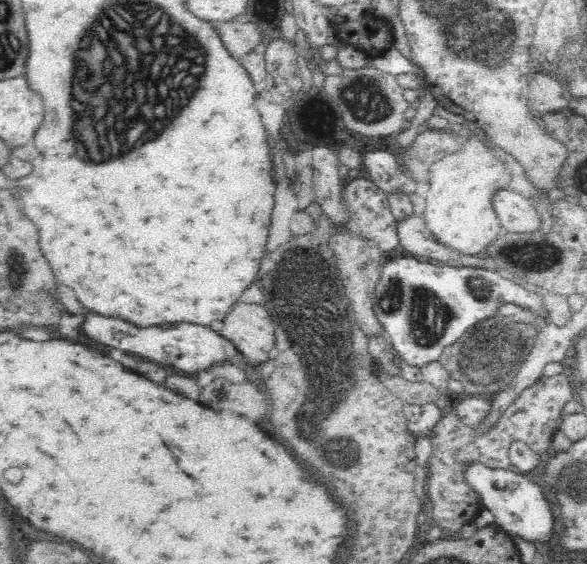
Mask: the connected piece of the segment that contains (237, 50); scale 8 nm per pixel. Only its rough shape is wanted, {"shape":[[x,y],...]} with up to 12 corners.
{"shape":[[239,19],[222,22],[216,32],[235,58],[256,50],[260,32]]}

